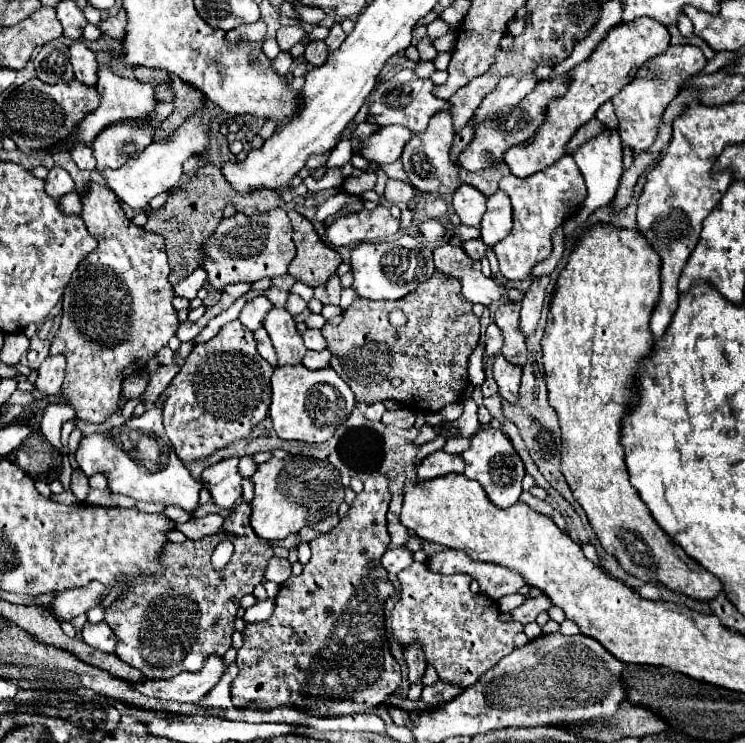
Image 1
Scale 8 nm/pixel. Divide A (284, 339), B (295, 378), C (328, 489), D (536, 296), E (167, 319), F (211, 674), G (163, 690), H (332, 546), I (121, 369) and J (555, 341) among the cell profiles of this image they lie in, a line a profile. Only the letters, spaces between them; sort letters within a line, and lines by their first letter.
A
B
C
D
E I
F G
H
J

